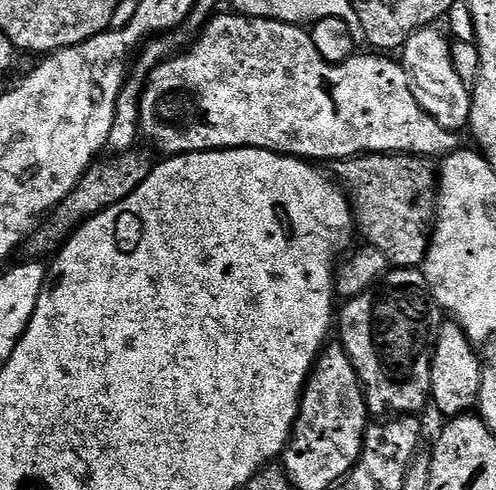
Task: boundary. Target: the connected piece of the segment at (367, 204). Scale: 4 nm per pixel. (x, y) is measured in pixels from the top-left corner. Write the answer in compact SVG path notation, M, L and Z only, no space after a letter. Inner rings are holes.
M372 152L334 165L334 179L351 201L362 239L381 250L391 268L419 268L427 259L437 207L437 172L427 164L421 156Z

